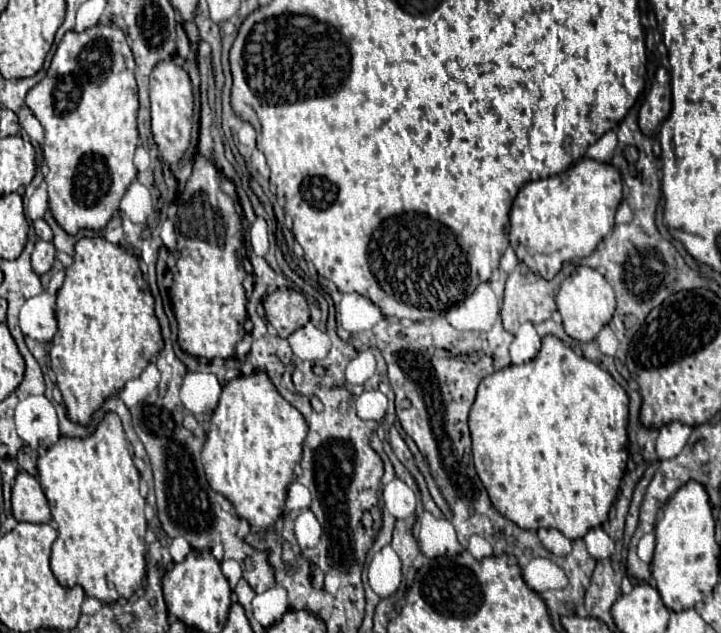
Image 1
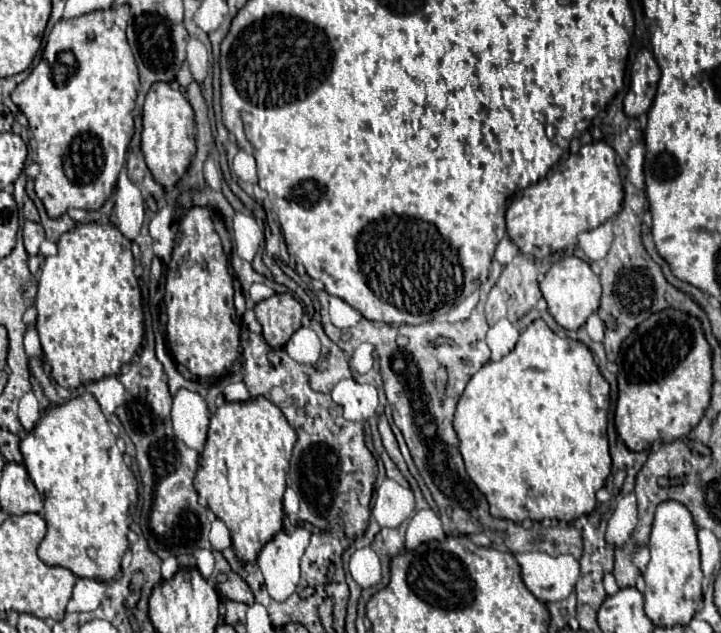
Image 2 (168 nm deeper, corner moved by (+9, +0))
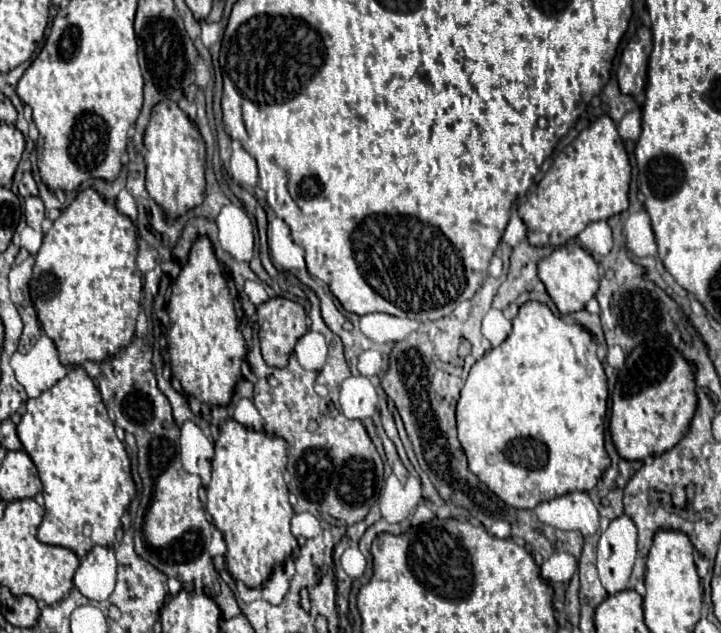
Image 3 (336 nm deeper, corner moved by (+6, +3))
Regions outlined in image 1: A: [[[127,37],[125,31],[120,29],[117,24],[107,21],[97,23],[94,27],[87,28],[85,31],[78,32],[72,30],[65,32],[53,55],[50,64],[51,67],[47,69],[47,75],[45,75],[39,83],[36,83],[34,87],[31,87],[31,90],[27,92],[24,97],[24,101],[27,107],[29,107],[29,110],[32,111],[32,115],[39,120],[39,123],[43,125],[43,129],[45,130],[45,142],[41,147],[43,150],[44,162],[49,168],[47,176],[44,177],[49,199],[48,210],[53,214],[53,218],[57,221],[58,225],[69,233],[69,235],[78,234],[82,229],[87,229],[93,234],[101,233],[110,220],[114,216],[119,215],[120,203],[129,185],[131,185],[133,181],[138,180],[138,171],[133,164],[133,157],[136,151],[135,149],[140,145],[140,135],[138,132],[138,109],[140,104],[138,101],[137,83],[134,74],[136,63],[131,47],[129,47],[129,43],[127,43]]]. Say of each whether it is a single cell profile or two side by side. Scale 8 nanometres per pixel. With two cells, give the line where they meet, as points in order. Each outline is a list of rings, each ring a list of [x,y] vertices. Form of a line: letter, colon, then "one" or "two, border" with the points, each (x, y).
A: one

